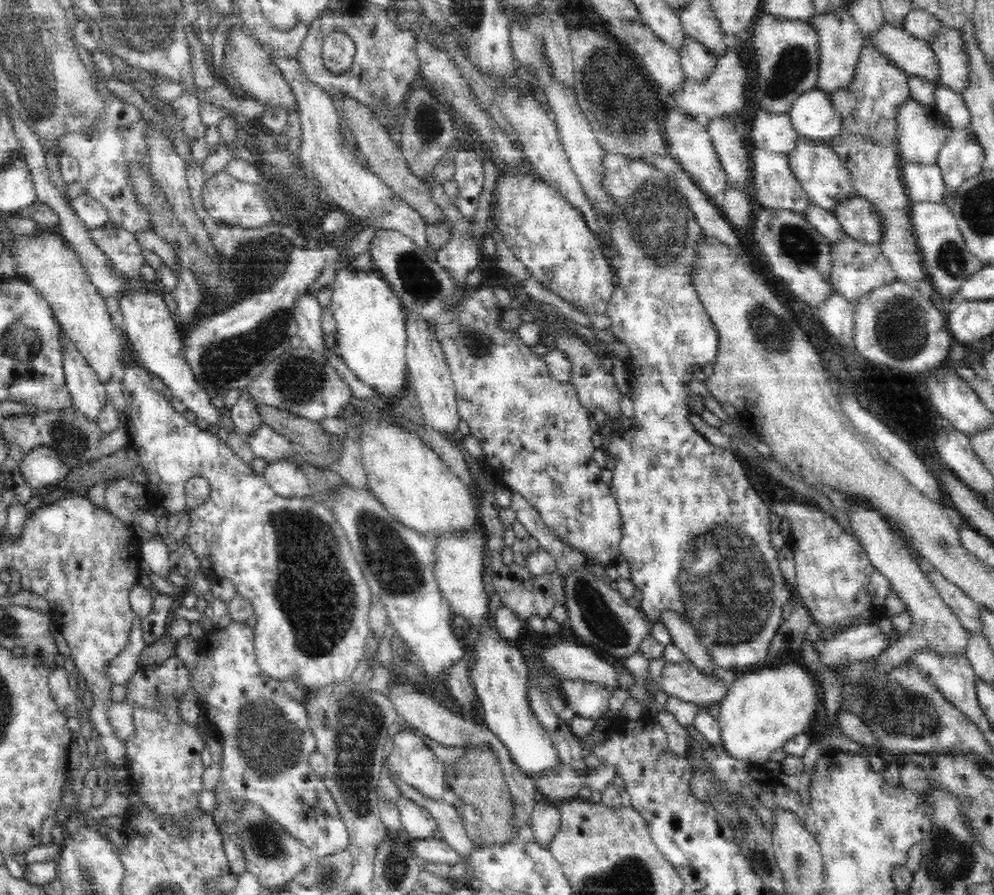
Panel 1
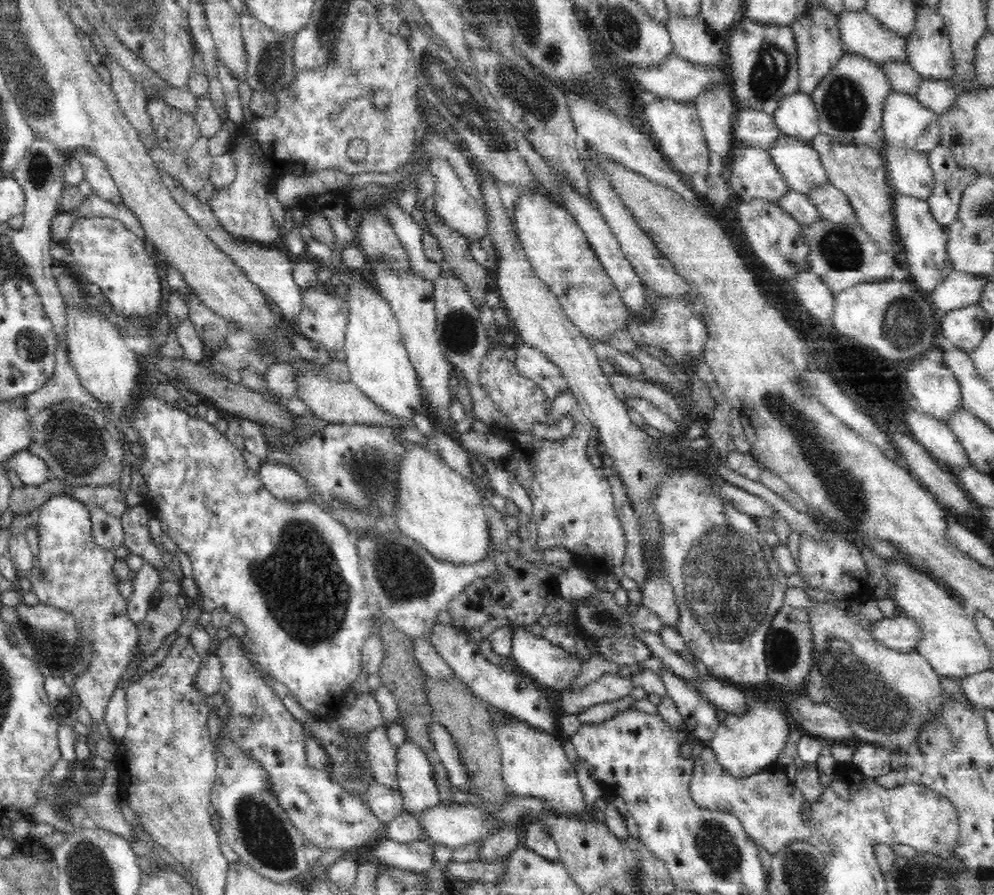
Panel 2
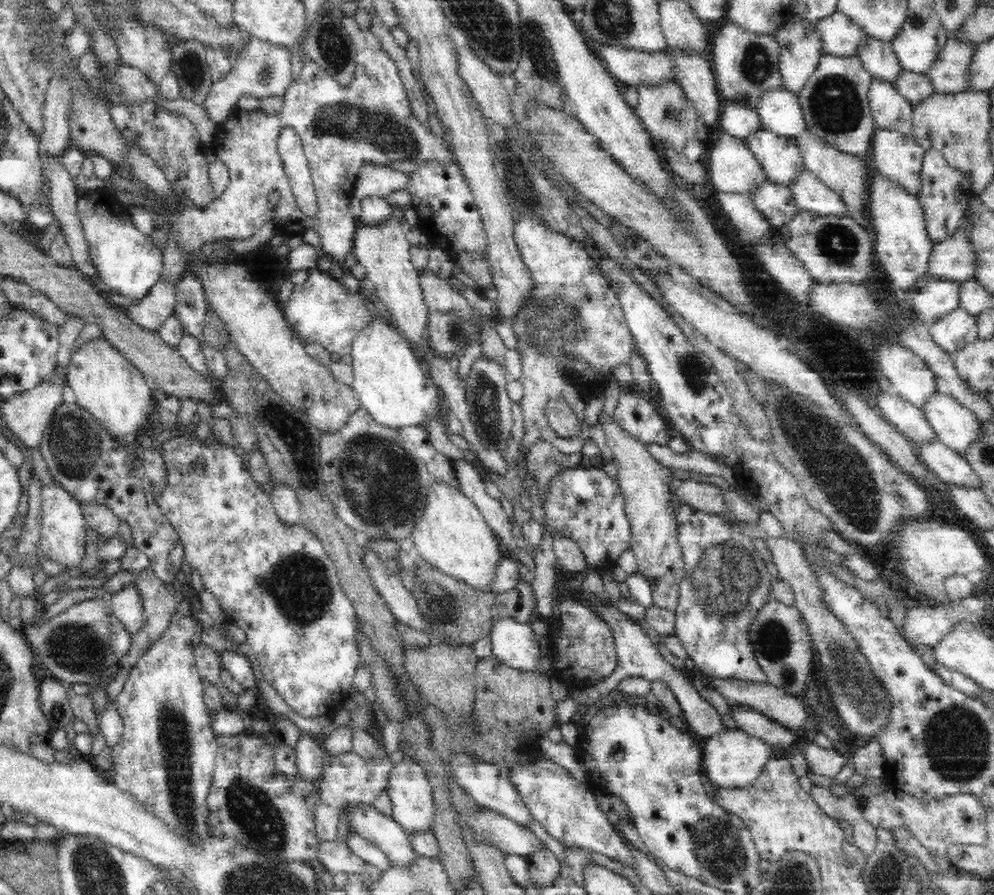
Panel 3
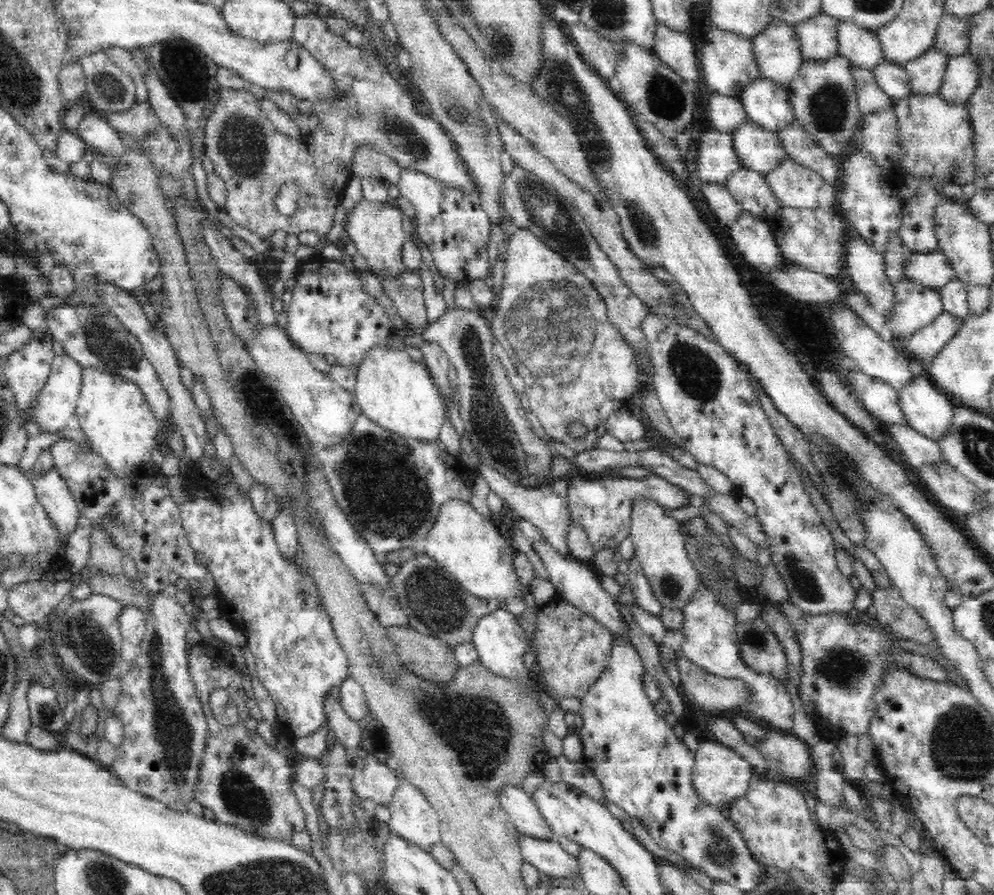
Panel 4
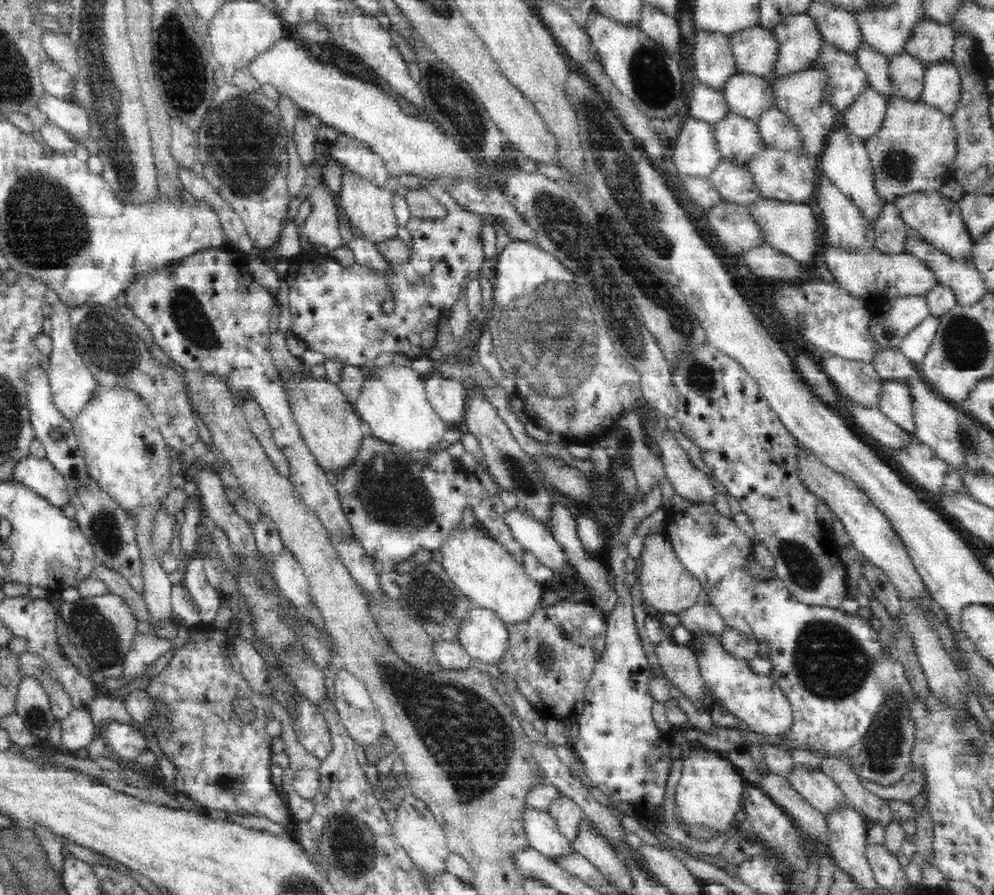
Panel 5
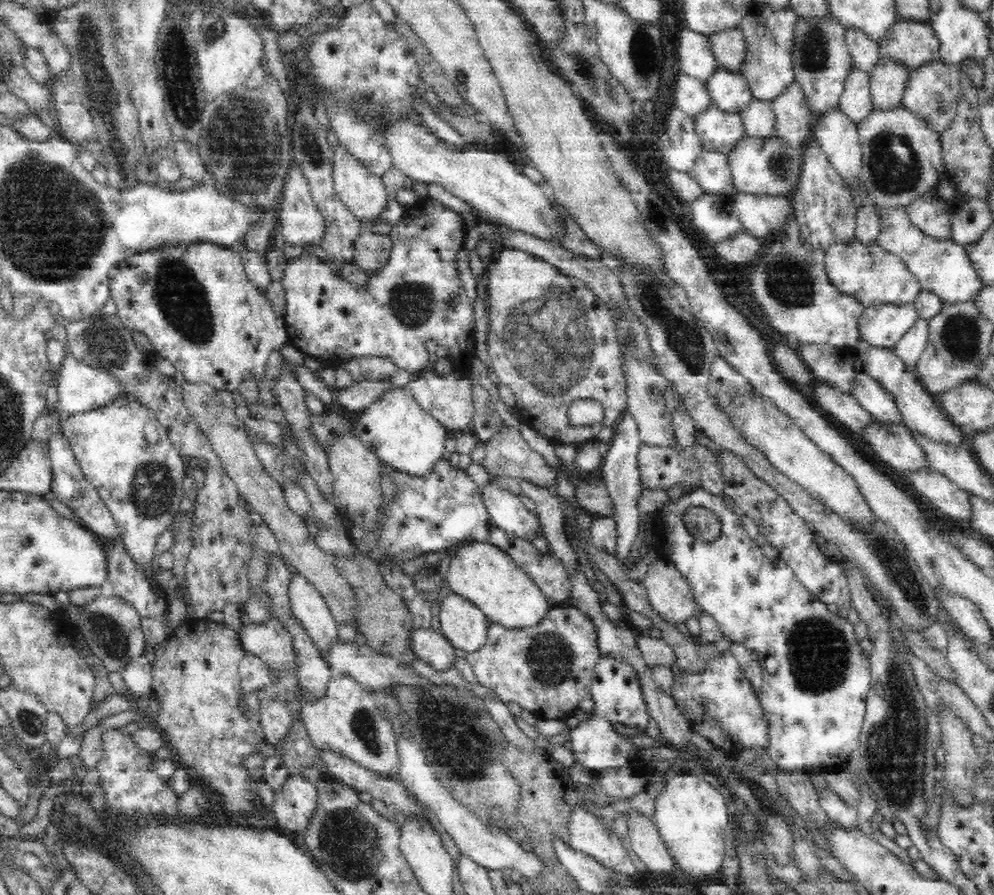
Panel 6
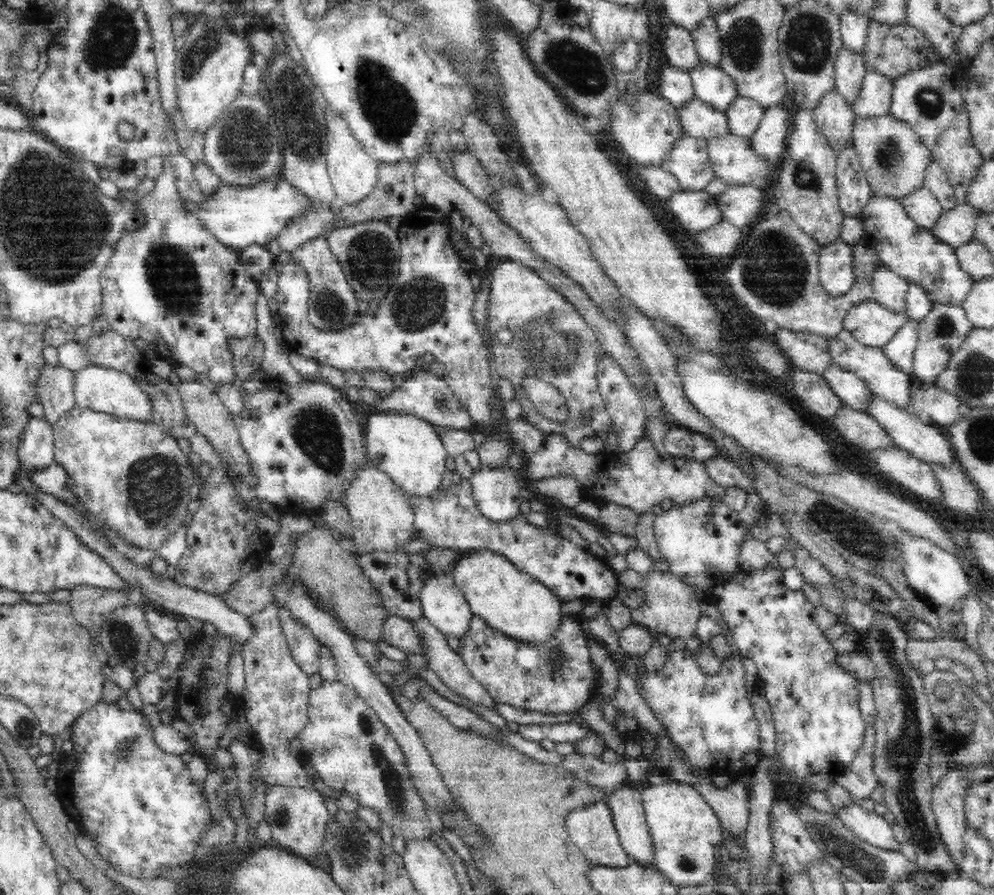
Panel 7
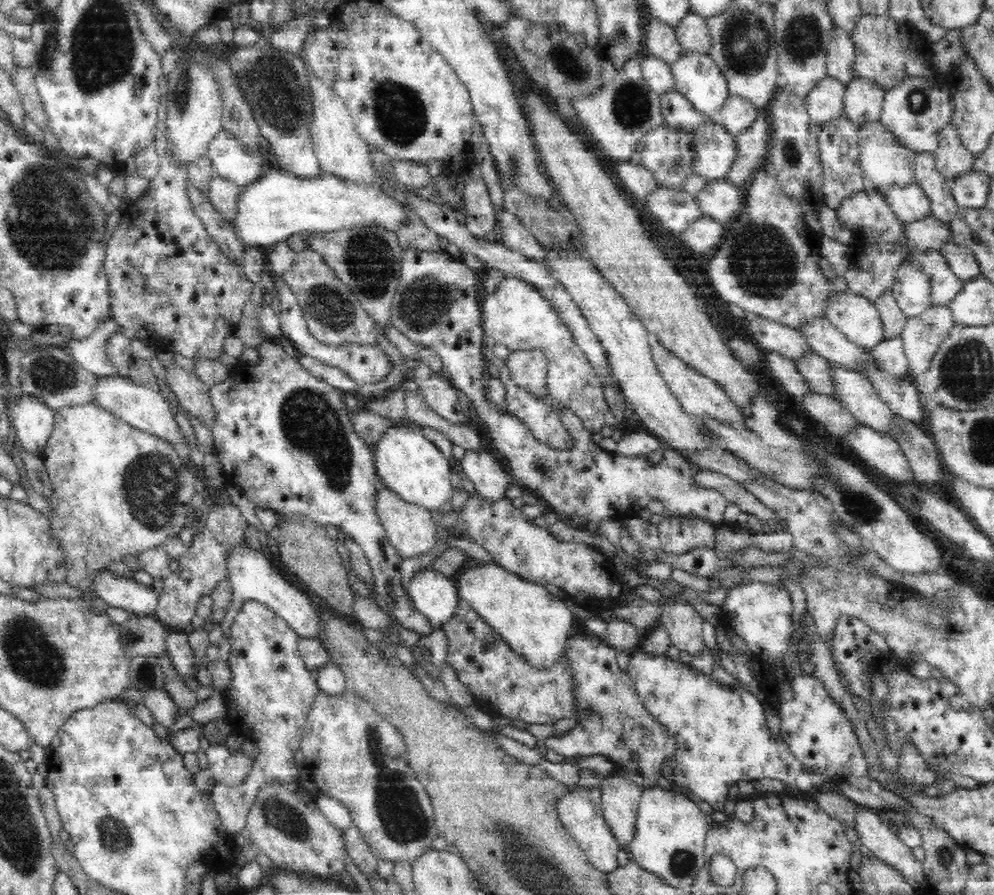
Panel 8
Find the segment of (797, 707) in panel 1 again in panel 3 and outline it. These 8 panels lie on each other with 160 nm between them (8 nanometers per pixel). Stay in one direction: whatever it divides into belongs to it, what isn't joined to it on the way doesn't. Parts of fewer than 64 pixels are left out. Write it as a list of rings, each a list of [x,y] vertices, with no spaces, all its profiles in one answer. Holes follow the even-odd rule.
[[[740,729],[710,736],[705,741],[701,750],[701,771],[716,790],[746,788],[769,759],[768,748]]]

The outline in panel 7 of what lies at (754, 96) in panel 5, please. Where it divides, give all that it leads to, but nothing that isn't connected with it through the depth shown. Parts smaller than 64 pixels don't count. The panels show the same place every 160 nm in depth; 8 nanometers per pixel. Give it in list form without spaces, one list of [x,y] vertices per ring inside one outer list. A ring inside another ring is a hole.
[[[699,58],[686,73],[692,85],[692,96],[714,110],[723,111],[737,95],[734,81],[718,64]]]

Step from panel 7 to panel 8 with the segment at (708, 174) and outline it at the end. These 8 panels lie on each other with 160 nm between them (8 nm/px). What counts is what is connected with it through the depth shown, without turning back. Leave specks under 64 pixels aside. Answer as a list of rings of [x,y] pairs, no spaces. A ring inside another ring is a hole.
[[[660,122],[653,129],[646,130],[640,138],[636,138],[630,145],[632,145],[630,156],[625,160],[628,160],[632,165],[646,168],[658,187],[672,189],[680,187],[684,177],[691,175],[688,160],[692,156],[692,151],[688,150],[690,148],[690,133],[688,131],[678,127],[669,127],[664,122]]]

